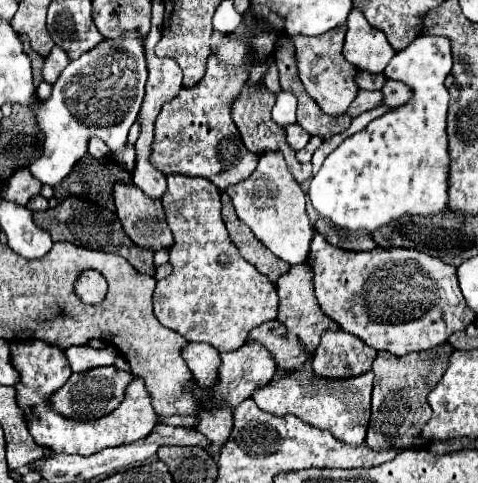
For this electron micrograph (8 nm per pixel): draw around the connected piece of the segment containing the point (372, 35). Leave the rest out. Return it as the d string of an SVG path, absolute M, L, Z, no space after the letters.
M351 10L345 36L345 58L367 72L383 74L387 62L395 56L393 46L387 42L381 30L369 26L365 16L359 10Z

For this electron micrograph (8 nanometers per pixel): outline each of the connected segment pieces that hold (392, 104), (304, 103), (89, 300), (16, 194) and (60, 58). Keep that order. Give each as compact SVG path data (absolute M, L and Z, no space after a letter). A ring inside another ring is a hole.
M387 80L385 86L381 88L381 94L383 94L383 104L389 108L397 108L405 100L409 100L409 88L395 80Z
M295 92L297 94L297 124L303 126L309 134L317 134L323 138L335 136L343 132L343 120L331 118L321 112L317 102L309 98L307 92Z
M93 268L81 270L73 290L83 304L95 306L103 302L103 298L107 296L107 280L103 278L103 274L99 274L99 270L93 270Z
M23 168L17 174L13 174L13 178L9 178L1 196L9 198L17 204L27 204L33 196L37 196L41 192L41 186L43 184L37 182L37 178L33 178L29 168Z
M53 46L49 56L45 58L45 66L43 66L43 78L45 82L53 84L57 80L57 74L61 74L61 70L69 64L69 58L65 54L65 50L61 50L59 46Z

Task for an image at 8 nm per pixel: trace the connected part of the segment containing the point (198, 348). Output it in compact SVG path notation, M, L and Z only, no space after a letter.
M189 342L189 346L181 350L181 356L201 386L209 386L209 382L213 382L213 374L217 372L219 362L219 352L213 346Z

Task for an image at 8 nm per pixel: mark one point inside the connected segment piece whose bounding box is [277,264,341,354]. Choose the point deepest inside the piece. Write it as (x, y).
(298, 310)

